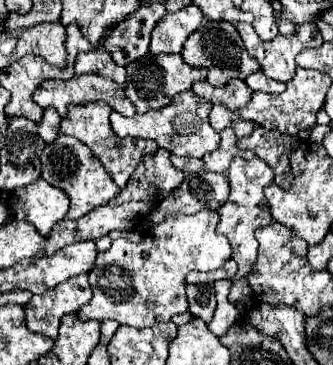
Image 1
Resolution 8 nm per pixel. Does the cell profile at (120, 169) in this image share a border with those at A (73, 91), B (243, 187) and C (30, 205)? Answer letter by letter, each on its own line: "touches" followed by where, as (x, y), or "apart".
A: touches (86, 103)
B: apart
C: apart

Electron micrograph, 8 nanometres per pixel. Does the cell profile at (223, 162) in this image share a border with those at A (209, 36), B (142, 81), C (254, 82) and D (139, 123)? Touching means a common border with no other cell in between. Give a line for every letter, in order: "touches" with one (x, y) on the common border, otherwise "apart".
A: apart
B: apart
C: apart
D: touches (215, 148)

